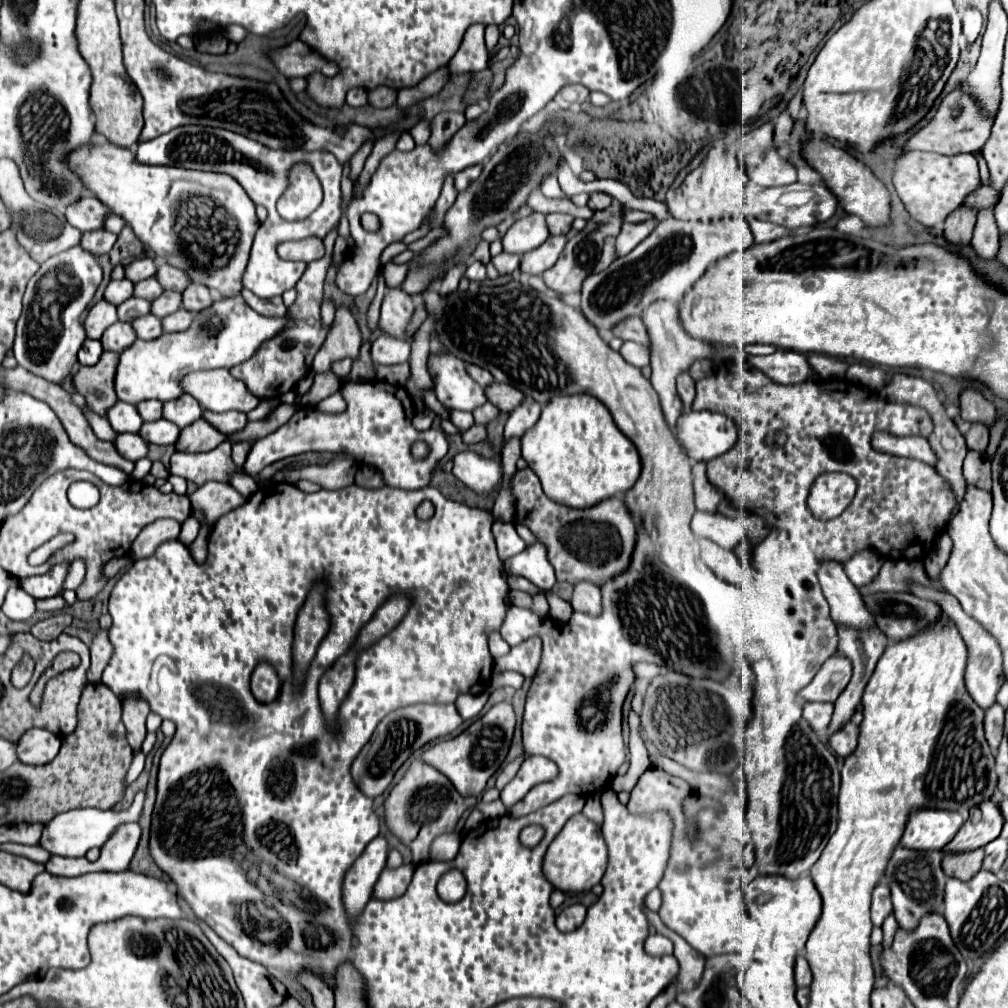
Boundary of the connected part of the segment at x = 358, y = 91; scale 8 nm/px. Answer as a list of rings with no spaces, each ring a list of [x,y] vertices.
[[[354,88],[348,92],[348,100],[346,100],[350,106],[358,108],[358,106],[366,106],[368,104],[368,92],[362,90],[362,88]]]

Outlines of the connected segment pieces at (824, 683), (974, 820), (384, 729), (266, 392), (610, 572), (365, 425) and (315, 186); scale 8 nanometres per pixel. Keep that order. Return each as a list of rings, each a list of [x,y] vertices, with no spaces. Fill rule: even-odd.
[[[834,656],[824,662],[820,672],[814,676],[814,680],[800,690],[800,696],[804,700],[814,702],[836,702],[836,698],[842,694],[846,684],[852,676],[852,664],[846,656]]]
[[[982,802],[970,810],[970,818],[964,828],[956,834],[956,838],[944,848],[944,852],[970,852],[976,848],[984,848],[988,842],[996,840],[1002,832],[1004,818],[994,802]]]
[[[416,704],[416,706],[404,706],[394,710],[392,714],[384,716],[378,724],[372,740],[360,750],[356,760],[352,762],[352,778],[360,792],[364,792],[370,798],[380,796],[392,782],[394,772],[404,764],[404,760],[418,748],[422,748],[426,742],[434,738],[448,736],[462,724],[462,718],[458,716],[458,710],[454,704]]]
[[[338,228],[332,230],[324,239],[323,243],[326,250],[326,256],[320,260],[314,260],[308,264],[306,272],[302,274],[302,278],[296,284],[296,302],[288,308],[288,312],[298,318],[296,322],[290,324],[290,328],[286,328],[284,332],[280,332],[278,336],[274,336],[272,340],[264,342],[264,346],[260,346],[260,350],[246,362],[234,366],[230,372],[232,376],[236,376],[238,380],[242,380],[248,390],[258,396],[260,400],[264,398],[280,398],[282,394],[290,392],[296,382],[310,372],[314,354],[320,350],[328,328],[322,326],[320,322],[320,304],[322,304],[322,286],[324,286],[324,278],[330,266],[330,256],[333,255],[333,246],[338,237]]]
[[[530,468],[514,472],[510,488],[514,494],[514,524],[530,528],[530,532],[546,546],[548,560],[560,582],[576,586],[578,580],[588,580],[602,586],[604,580],[612,580],[616,572],[628,568],[636,544],[636,522],[622,496],[612,496],[612,500],[604,500],[604,504],[596,504],[596,508],[568,508],[542,492],[540,480]]]
[[[372,380],[372,382],[344,382],[340,386],[340,394],[348,402],[348,408],[342,414],[330,416],[318,412],[316,408],[300,408],[284,426],[280,426],[278,430],[274,430],[264,438],[254,440],[248,460],[244,464],[246,474],[254,476],[264,466],[294,454],[302,454],[310,450],[314,452],[326,450],[326,452],[350,454],[358,462],[378,468],[384,474],[386,484],[392,488],[416,490],[428,486],[438,460],[444,458],[448,452],[448,442],[446,436],[438,430],[432,428],[426,432],[414,430],[412,426],[414,408],[408,392],[388,382]],[[418,440],[426,442],[430,450],[428,456],[422,460],[412,456],[412,444]]]
[[[294,164],[290,168],[290,174],[288,174],[288,188],[284,190],[284,194],[280,196],[278,200],[278,214],[284,218],[284,220],[302,220],[306,216],[310,216],[310,212],[314,212],[318,208],[318,204],[322,202],[322,187],[316,177],[316,174],[312,172],[312,168],[308,170],[306,168],[308,164]]]

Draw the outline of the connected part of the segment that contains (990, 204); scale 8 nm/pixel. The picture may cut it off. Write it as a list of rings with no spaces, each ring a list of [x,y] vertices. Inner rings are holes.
[[[980,186],[972,194],[968,194],[964,200],[964,204],[972,208],[976,214],[986,208],[994,208],[998,202],[1000,202],[1000,192],[996,192],[996,188],[992,186]]]

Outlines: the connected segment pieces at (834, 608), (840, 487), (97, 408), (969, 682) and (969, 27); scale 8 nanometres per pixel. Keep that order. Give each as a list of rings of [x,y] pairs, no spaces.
[[[814,560],[814,570],[818,574],[822,592],[830,604],[832,620],[838,626],[848,626],[854,630],[868,630],[876,626],[876,620],[872,620],[872,612],[868,612],[862,594],[848,580],[840,564],[836,562],[820,564],[818,560]]]
[[[828,472],[818,476],[810,488],[807,504],[811,513],[822,520],[829,520],[840,514],[856,492],[856,480],[842,472]]]
[[[104,352],[94,366],[80,366],[72,376],[72,386],[86,398],[86,404],[100,416],[118,400],[114,394],[114,374],[116,374],[118,354]]]
[[[912,584],[912,586],[910,586],[910,593],[940,604],[940,606],[944,608],[944,612],[954,620],[954,624],[958,626],[958,632],[960,632],[960,636],[964,638],[966,648],[968,648],[968,666],[966,666],[966,676],[964,676],[966,688],[968,688],[972,700],[974,700],[980,708],[988,708],[988,706],[996,704],[996,694],[998,694],[1000,686],[1006,682],[1006,676],[1004,676],[1004,672],[1002,672],[1002,652],[1000,652],[1000,646],[996,644],[994,636],[988,634],[988,632],[986,632],[976,620],[972,620],[968,614],[964,614],[962,608],[960,608],[960,602],[958,602],[954,596],[938,591],[932,587],[920,586],[919,584]]]
[[[968,8],[964,12],[964,22],[962,22],[962,32],[964,32],[964,40],[972,42],[978,38],[982,30],[982,14],[976,8]]]

